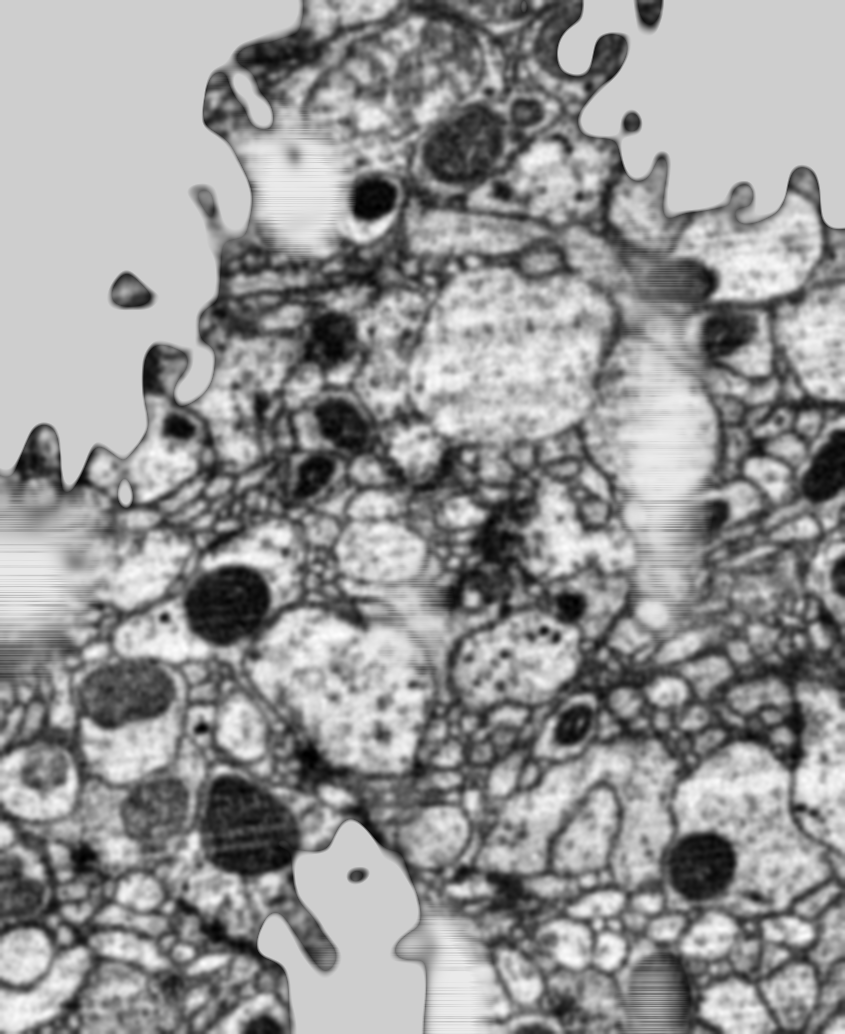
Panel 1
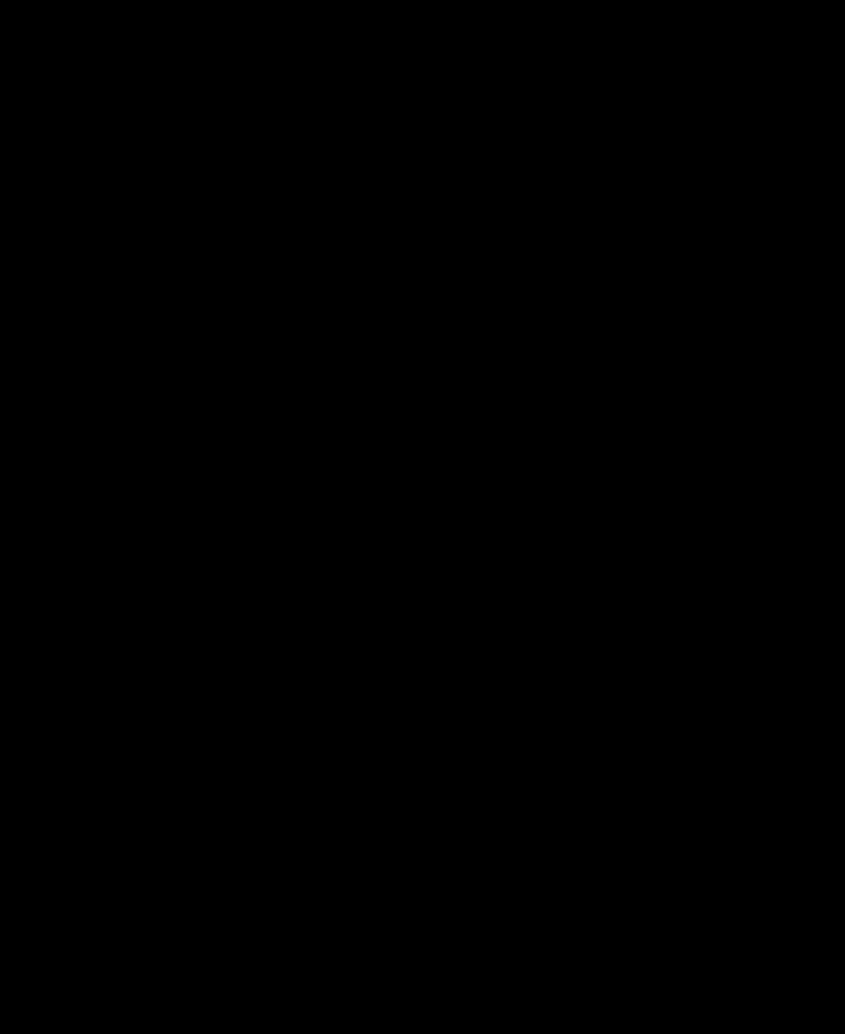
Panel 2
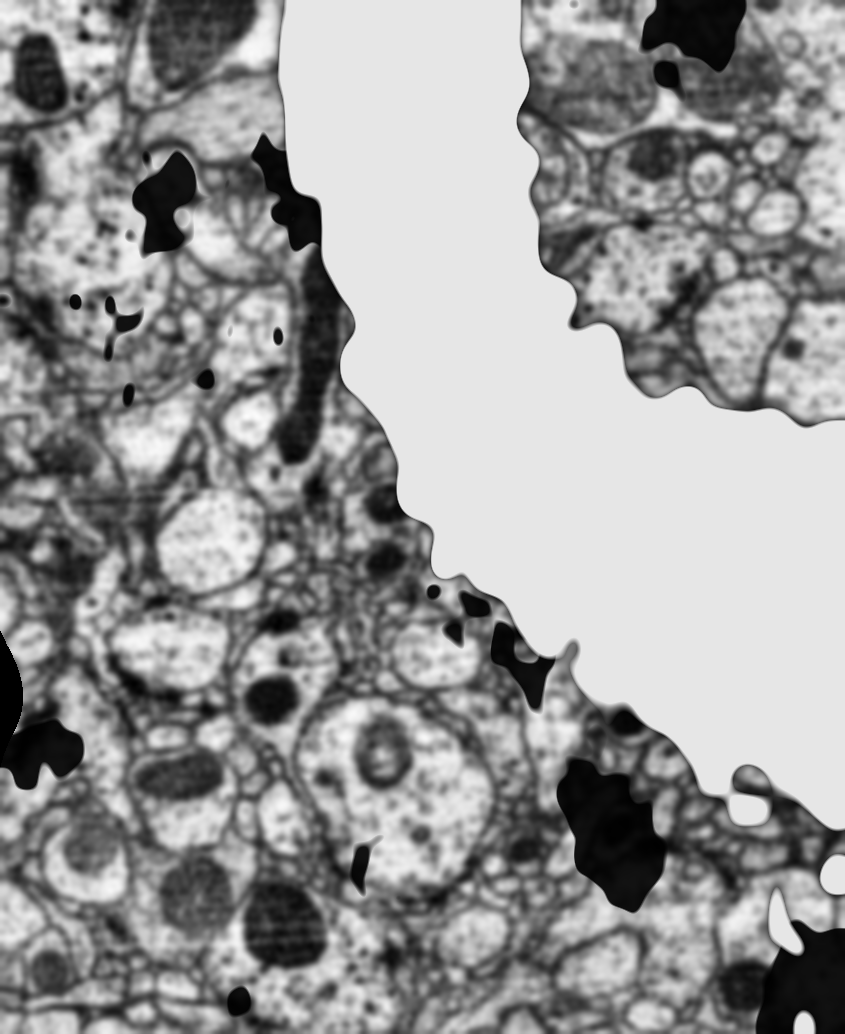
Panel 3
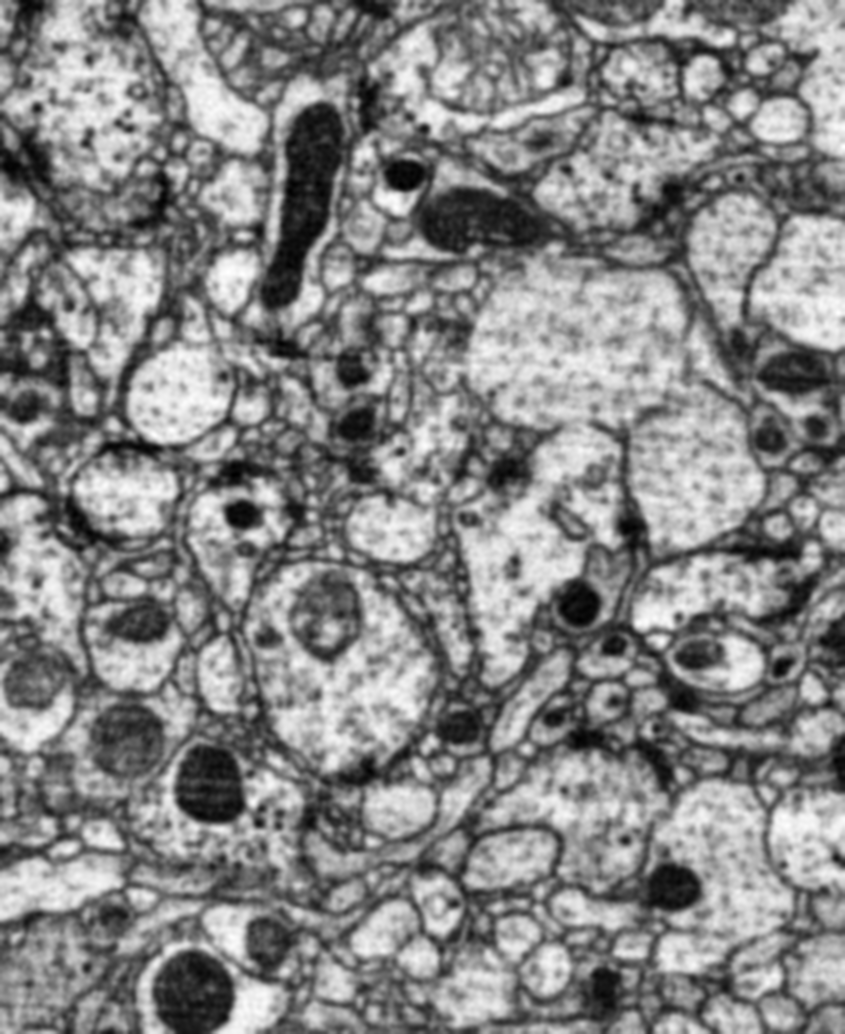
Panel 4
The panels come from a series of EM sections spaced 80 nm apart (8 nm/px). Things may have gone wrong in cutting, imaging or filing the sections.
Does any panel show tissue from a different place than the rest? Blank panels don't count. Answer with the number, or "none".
none

